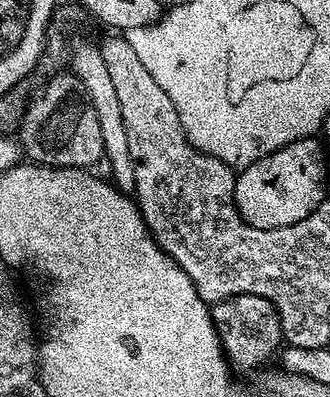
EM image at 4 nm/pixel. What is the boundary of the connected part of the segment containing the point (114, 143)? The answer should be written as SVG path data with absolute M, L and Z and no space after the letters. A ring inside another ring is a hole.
M79 38L71 46L70 73L81 80L81 84L87 93L87 99L93 104L93 112L97 116L97 124L101 128L101 144L103 145L103 157L106 165L111 165L110 181L122 190L124 194L131 196L135 192L135 165L133 156L129 152L129 136L125 136L125 119L121 116L121 104L117 101L117 91L112 83L109 72L105 68L105 60L101 60L101 52L93 41L86 42Z

